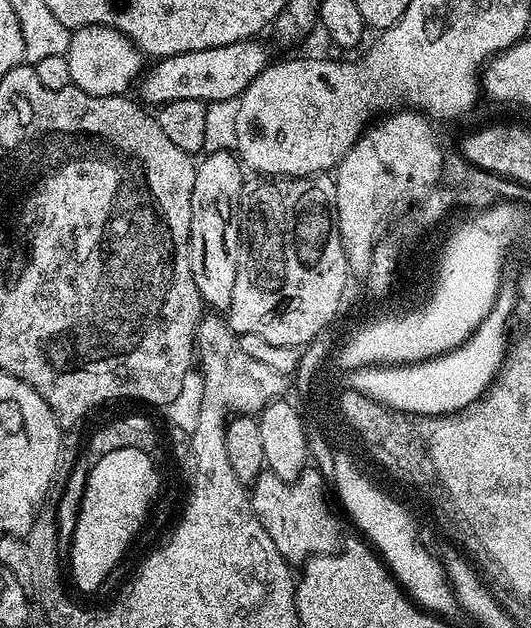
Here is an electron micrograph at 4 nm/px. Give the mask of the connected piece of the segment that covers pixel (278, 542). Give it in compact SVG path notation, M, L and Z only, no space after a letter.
M305 469L293 483L287 483L273 471L265 470L251 484L250 498L254 513L258 521L262 521L262 529L270 533L274 549L282 553L289 565L303 565L316 555L330 555L342 546L340 523L324 496L324 479L326 483L323 470Z

